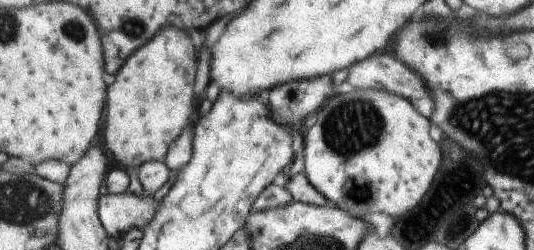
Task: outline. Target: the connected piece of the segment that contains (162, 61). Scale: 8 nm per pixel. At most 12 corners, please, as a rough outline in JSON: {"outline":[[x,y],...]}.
{"outline":[[163,28],[109,88],[103,144],[163,161],[195,114],[197,46]]}

